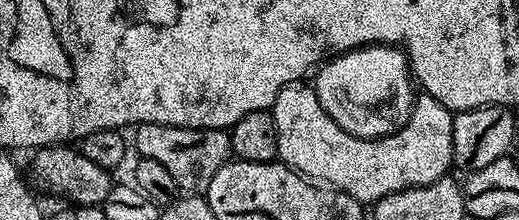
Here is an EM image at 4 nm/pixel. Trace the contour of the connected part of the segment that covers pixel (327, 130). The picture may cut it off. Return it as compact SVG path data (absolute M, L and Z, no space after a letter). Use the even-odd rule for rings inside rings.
M293 83L278 91L271 107L278 135L277 158L305 177L340 189L361 203L375 203L386 195L419 185L429 185L445 176L452 164L453 110L438 103L429 93L415 98L412 111L400 129L376 140L358 138L340 129L323 110L313 86Z

